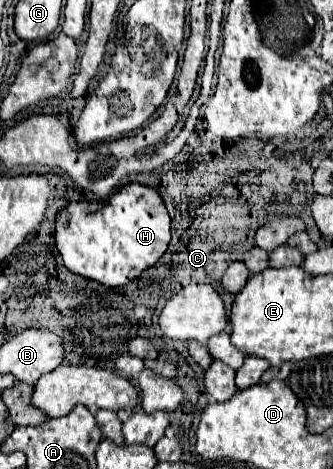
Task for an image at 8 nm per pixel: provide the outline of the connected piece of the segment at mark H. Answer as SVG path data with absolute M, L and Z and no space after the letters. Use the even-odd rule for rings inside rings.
M129 183L121 187L107 203L69 203L57 219L57 249L65 267L85 279L125 285L153 267L167 251L171 239L171 219L163 199L151 187ZM63 213L69 215L67 225Z

